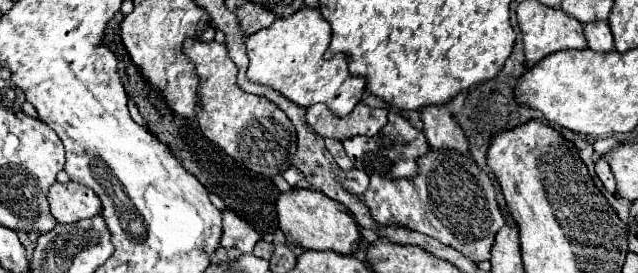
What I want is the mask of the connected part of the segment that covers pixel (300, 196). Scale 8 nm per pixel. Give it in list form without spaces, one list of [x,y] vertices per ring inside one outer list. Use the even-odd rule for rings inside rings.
[[[292,188],[278,196],[276,200],[278,226],[288,244],[302,246],[306,250],[334,250],[338,254],[352,254],[360,238],[360,228],[346,208],[318,190],[310,188]]]

